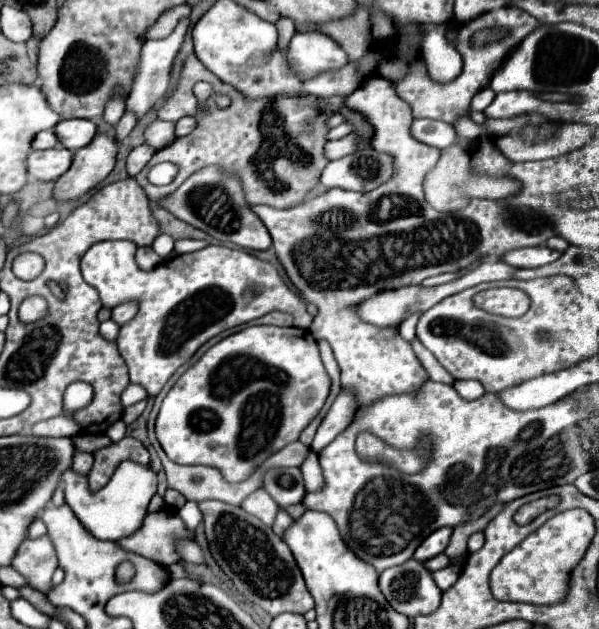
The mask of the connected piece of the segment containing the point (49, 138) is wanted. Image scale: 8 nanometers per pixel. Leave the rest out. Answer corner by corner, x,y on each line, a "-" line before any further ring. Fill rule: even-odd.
45,130
45,132
39,132
33,142
31,142
31,148
33,150
47,150
47,148
55,148
59,142
57,142
57,136
53,134
53,130

